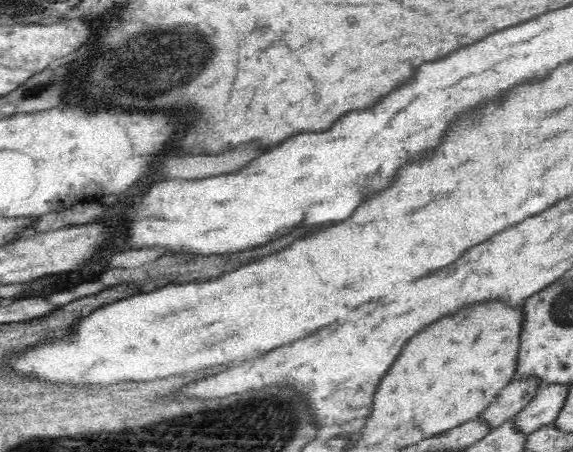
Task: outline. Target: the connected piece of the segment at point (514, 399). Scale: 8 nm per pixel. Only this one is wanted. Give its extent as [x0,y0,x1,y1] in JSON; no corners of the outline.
[478,378,542,429]

